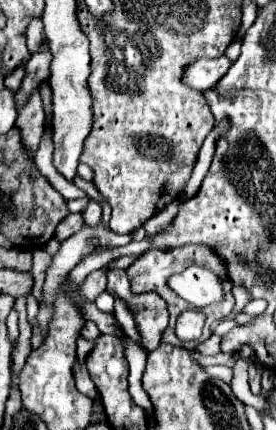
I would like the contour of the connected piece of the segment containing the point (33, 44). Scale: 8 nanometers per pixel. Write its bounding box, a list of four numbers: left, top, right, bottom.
[26,18,43,53]

